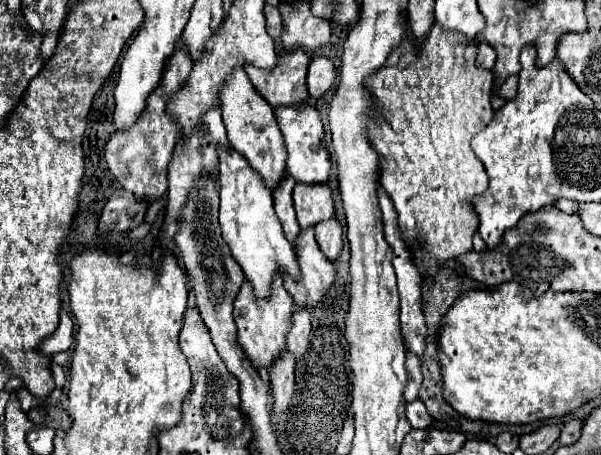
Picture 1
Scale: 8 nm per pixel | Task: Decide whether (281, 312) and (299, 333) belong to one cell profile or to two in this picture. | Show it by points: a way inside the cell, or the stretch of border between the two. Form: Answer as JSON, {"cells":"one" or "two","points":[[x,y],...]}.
{"cells":"two","points":[[286,350],[285,337],[286,334],[289,332],[290,326],[292,325],[291,315],[293,315],[295,308]]}

